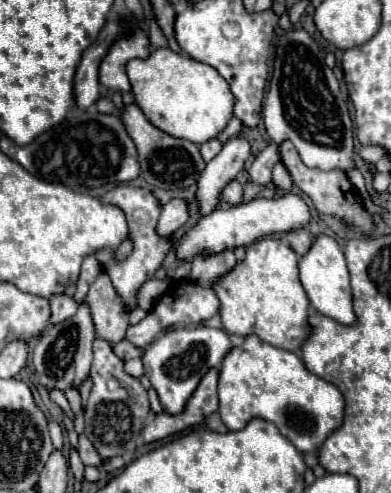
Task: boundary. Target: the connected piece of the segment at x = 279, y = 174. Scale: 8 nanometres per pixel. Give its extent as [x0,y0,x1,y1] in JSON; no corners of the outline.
[273,162,293,188]

